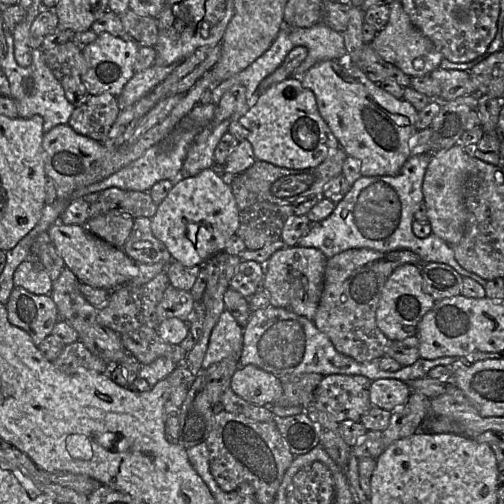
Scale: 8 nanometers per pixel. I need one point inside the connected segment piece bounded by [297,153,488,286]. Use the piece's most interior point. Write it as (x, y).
(377, 212)

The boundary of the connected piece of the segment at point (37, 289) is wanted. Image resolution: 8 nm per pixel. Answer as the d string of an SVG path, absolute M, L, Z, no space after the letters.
M28 258L16 268L13 283L34 294L50 295L53 281L36 258Z

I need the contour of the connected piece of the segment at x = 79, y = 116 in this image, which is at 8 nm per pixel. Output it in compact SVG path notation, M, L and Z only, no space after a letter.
M106 93L91 95L84 104L73 110L68 125L78 134L92 138L100 143L104 143L119 113L120 109L117 97Z

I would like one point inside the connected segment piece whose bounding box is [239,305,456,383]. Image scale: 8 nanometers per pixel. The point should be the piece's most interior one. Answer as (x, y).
(277, 340)

